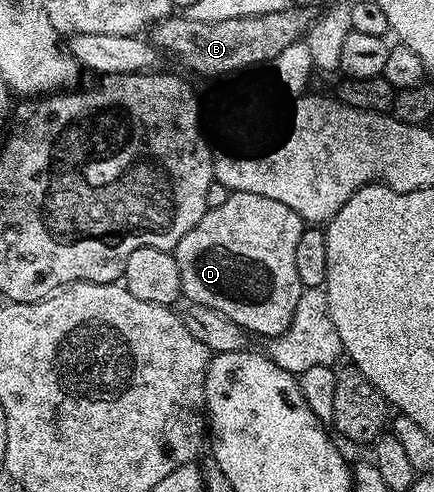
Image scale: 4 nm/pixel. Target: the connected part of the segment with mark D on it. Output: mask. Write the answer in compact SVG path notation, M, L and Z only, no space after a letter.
M233 191L220 208L207 210L205 216L174 245L172 253L176 268L180 268L182 298L187 303L216 308L216 312L228 316L228 320L236 320L243 330L251 335L259 334L263 340L279 338L288 324L292 324L296 304L300 304L304 289L300 275L296 273L296 244L303 229L302 218L292 212L288 204L268 200L268 196L256 196L256 192Z

